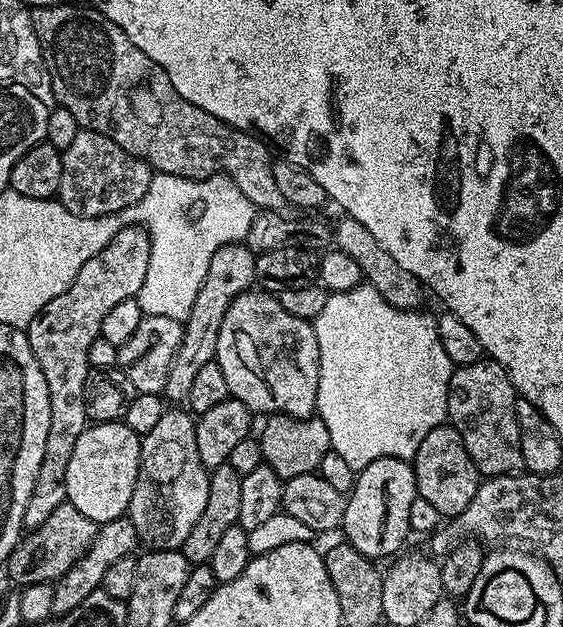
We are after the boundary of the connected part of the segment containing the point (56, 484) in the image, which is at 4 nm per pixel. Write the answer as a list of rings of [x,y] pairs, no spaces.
[[[123,226],[112,236],[110,244],[102,248],[102,252],[90,256],[90,260],[78,268],[78,276],[74,276],[70,288],[66,288],[62,296],[54,296],[54,300],[50,300],[50,304],[46,304],[46,308],[42,308],[42,312],[38,312],[38,316],[34,316],[26,327],[34,360],[38,360],[42,376],[46,376],[50,396],[50,432],[46,432],[46,452],[42,452],[34,492],[30,492],[30,500],[26,500],[25,531],[37,530],[54,508],[68,500],[66,468],[70,465],[74,444],[78,444],[78,436],[82,436],[90,424],[84,395],[90,373],[90,344],[100,337],[100,322],[106,320],[106,312],[110,312],[114,304],[139,295],[146,280],[151,243],[152,237],[143,226]]]

